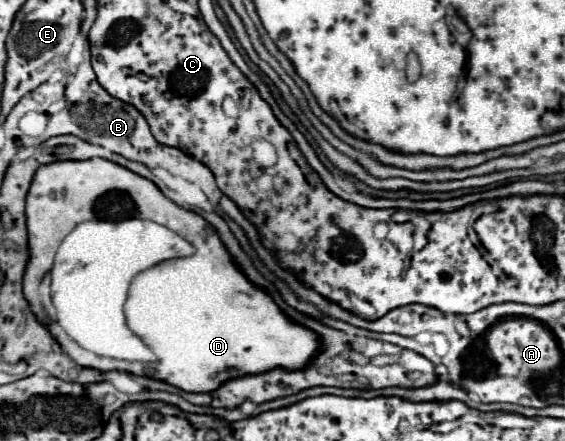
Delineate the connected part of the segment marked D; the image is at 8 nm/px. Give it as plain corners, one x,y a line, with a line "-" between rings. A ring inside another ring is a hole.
87,159
87,161
57,161
49,163
37,169
35,179
31,183
31,189
27,193
27,229
29,229
29,249
31,257
25,269
23,279
23,293
29,301
33,313
37,319
49,327
51,335
57,339
57,343
63,347
63,351
81,367
91,367
99,371
127,371
133,375
145,375
153,379
161,379
173,387
179,387
187,393
205,393
205,391
217,391
225,379
235,379
237,375
259,375
261,371
273,371
273,367
305,367
309,363
309,355
317,351
317,335
309,331
309,327
301,327
299,323
289,323
285,315
281,315
281,309
273,301
273,297
253,285
239,265
233,261
231,253
223,245
221,237
209,225
201,215
187,211
173,201
169,201
155,183
149,179
117,165
107,159
-
121,219
149,219
155,221
189,243
197,247
197,253
193,257
181,257
175,259
175,267
165,267
165,263
159,263
157,267
151,267
143,273
139,273
129,291
129,299
125,303
124,311
129,328
157,355
157,363
133,363
133,361
119,361
119,359
107,359
101,355
95,355
91,351
85,351
79,347
55,321
55,307
51,303
51,279
49,271
57,253
57,247
61,245
61,239
73,231
83,221
121,221

